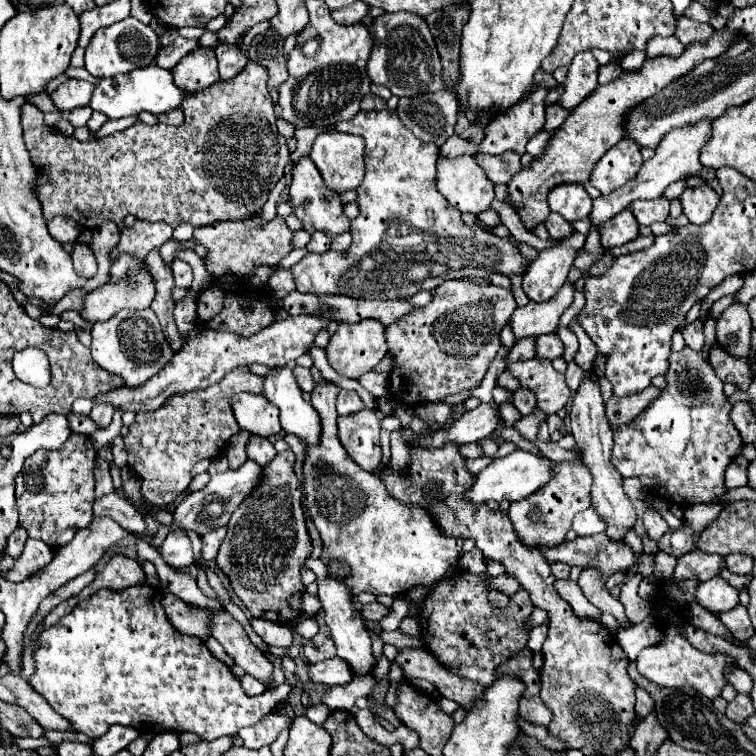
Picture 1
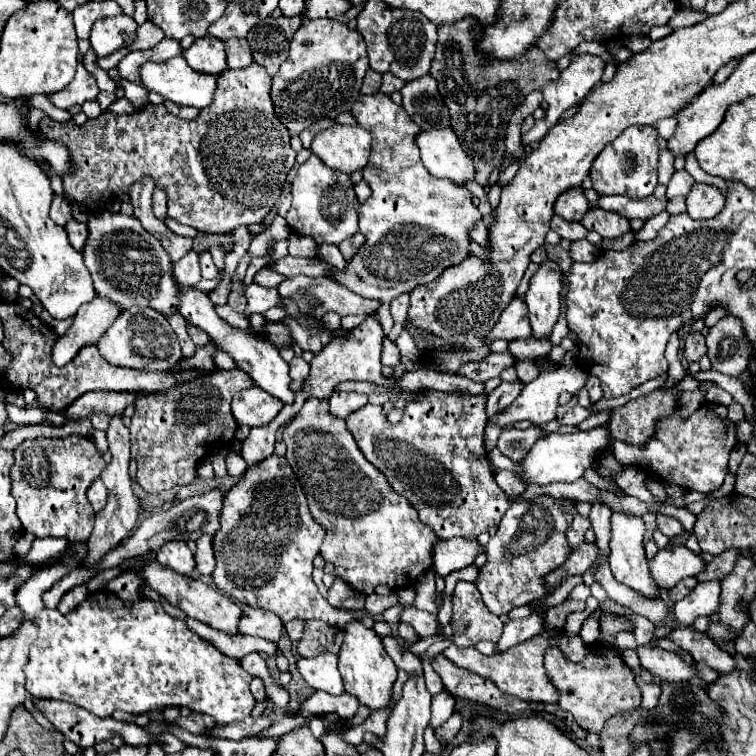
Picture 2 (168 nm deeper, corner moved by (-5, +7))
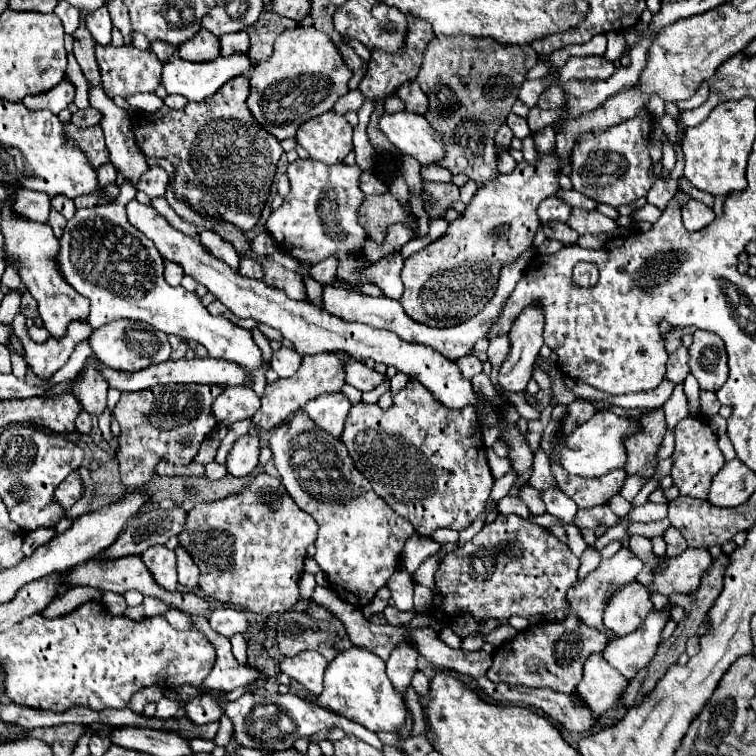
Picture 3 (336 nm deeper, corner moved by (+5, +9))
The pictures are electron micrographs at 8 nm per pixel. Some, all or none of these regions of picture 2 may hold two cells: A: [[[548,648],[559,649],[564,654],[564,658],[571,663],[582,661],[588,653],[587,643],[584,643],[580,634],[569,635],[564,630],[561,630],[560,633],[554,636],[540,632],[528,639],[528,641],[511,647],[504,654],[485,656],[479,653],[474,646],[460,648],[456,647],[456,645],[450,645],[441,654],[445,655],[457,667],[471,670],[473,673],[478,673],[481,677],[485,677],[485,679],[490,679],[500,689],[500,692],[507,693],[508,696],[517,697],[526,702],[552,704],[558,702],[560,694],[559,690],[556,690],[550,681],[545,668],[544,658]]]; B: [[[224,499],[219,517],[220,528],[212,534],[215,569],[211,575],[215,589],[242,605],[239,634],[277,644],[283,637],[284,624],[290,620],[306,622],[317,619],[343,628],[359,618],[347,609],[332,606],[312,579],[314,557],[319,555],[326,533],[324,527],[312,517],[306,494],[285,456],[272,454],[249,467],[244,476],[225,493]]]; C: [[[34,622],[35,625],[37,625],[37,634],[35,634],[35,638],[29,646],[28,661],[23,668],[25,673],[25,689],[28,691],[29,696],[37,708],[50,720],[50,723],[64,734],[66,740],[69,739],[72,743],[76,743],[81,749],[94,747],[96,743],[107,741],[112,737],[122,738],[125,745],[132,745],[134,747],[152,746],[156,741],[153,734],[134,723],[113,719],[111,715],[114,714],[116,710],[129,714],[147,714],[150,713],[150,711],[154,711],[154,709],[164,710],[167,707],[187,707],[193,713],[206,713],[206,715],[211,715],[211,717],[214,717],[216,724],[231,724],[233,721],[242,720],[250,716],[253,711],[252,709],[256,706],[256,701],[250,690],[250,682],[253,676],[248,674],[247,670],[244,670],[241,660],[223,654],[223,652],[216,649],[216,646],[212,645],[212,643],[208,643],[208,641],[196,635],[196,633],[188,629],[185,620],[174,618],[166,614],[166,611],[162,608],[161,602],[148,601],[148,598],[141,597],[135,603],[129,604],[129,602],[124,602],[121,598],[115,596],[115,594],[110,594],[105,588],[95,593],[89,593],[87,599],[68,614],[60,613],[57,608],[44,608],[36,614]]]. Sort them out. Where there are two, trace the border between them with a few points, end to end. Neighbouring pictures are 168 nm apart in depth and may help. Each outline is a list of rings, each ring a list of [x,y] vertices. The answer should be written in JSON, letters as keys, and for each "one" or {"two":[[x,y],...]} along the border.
{"A":"one","B":{"two":[[242,606],[249,605],[270,610],[283,624]]},"C":{"two":[[32,699],[64,700],[72,702],[98,716],[110,716]]}}

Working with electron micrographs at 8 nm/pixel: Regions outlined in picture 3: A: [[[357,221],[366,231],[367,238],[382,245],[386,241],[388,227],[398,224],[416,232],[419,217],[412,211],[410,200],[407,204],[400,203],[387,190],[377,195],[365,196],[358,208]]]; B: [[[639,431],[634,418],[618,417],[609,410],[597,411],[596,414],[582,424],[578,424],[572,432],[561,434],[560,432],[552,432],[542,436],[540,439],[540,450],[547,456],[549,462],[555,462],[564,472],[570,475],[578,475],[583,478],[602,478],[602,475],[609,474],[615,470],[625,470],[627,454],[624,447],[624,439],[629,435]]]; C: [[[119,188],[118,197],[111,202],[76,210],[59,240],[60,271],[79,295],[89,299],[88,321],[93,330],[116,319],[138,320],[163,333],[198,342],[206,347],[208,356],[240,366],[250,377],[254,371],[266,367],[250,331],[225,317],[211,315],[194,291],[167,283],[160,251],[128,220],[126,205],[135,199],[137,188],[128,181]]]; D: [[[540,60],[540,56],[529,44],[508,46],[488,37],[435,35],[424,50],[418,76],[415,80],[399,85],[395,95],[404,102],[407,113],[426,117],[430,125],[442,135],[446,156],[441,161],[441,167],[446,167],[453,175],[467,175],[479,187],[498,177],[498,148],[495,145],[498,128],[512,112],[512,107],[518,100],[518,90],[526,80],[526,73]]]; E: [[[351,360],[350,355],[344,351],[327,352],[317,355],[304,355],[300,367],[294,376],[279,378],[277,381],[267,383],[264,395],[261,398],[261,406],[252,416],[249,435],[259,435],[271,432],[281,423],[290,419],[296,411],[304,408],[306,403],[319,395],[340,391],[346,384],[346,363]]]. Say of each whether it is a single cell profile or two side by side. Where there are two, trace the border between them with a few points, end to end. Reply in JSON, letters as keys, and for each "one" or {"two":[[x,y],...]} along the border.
{"A":"one","B":"one","C":"one","D":{"two":[[414,80],[427,97],[428,107],[423,116]]},"E":"one"}

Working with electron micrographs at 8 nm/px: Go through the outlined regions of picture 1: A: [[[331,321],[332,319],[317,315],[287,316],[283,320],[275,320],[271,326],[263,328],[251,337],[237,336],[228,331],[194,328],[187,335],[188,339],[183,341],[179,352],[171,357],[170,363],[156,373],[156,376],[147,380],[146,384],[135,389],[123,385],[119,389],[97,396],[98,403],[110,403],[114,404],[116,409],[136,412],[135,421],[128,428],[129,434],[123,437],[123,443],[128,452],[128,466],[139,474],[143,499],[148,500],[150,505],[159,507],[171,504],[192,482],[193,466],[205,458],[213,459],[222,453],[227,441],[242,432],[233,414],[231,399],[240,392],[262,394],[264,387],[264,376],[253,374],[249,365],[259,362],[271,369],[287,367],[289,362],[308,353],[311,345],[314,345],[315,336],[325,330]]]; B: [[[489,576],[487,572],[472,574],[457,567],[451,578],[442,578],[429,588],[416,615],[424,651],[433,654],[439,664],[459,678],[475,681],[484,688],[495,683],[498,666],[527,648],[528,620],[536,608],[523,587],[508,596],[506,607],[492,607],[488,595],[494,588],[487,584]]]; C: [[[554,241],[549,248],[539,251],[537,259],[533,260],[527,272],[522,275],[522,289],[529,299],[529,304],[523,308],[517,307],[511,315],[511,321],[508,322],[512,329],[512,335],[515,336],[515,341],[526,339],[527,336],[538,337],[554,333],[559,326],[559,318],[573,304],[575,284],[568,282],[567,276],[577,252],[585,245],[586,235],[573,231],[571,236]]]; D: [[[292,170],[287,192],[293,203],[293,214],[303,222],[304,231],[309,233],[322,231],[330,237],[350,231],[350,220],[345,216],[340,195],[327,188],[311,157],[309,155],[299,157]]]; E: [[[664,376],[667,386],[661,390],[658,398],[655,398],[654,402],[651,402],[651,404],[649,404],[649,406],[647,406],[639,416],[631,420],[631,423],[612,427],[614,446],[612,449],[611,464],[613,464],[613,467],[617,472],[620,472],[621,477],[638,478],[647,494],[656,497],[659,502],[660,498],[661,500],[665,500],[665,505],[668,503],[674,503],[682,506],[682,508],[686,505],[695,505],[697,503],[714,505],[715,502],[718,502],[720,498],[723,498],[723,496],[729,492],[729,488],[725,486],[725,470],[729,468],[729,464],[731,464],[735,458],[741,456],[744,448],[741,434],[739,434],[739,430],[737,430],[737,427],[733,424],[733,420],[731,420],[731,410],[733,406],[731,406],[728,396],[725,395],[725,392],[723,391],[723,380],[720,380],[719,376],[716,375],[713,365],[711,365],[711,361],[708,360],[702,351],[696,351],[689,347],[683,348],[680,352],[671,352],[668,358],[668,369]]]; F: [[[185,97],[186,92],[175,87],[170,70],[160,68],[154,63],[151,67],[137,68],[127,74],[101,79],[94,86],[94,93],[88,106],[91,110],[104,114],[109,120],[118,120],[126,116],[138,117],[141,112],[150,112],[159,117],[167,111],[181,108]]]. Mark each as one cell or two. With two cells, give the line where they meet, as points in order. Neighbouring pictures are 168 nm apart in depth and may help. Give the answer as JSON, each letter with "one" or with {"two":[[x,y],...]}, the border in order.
{"A":{"two":[[248,366],[238,365],[220,380],[206,387],[172,394],[156,410],[136,413]]},"B":"one","C":{"two":[[566,280],[552,298],[541,302],[529,301]]},"D":"one","E":"one","F":"one"}

